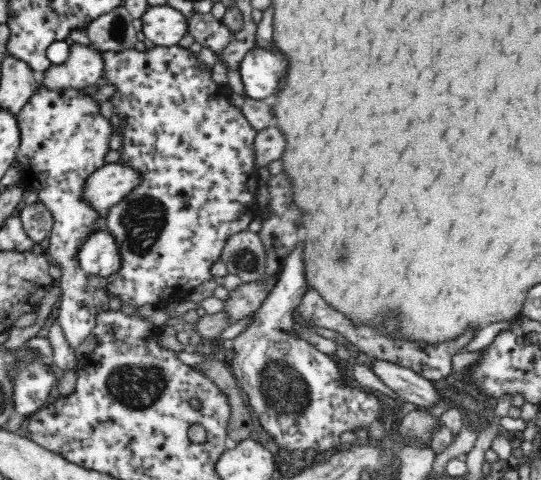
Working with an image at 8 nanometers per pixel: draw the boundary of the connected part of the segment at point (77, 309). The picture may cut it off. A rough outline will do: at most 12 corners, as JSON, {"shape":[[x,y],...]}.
{"shape":[[39,87],[16,118],[23,184],[53,213],[57,324],[96,325],[78,250],[99,213],[83,184],[113,126],[82,90]]}

